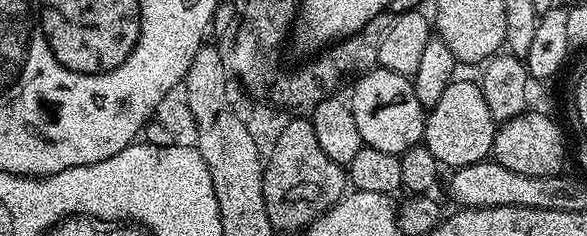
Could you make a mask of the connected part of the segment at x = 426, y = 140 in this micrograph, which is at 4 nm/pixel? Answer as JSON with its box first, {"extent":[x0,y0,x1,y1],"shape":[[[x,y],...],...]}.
{"extent":[423,77,497,169],"shape":[[[463,77],[453,79],[442,92],[438,105],[434,105],[424,121],[423,146],[434,153],[441,168],[455,169],[485,162],[492,154],[497,121],[490,113],[490,105],[486,105],[486,97],[482,97],[479,82]]]}

